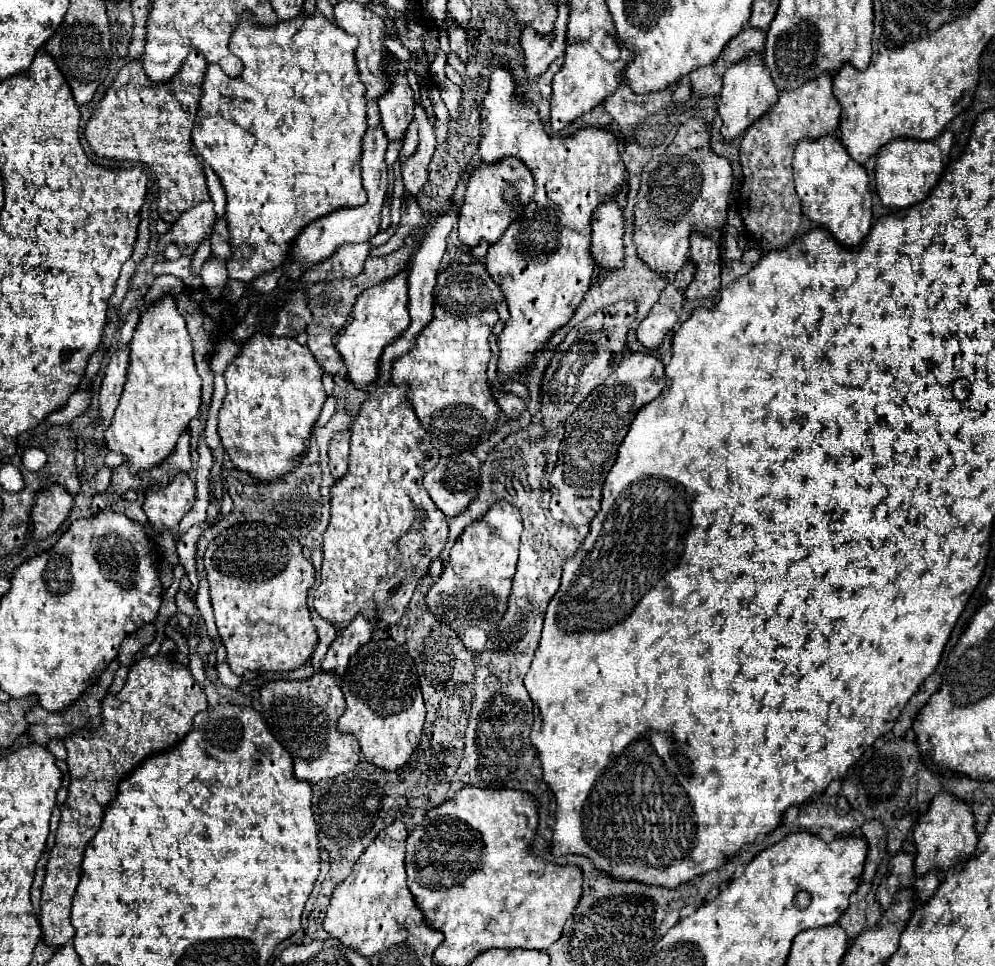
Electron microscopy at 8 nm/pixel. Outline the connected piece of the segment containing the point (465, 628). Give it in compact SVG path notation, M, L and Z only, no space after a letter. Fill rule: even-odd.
M497 501L483 519L463 529L449 553L449 559L445 561L451 565L451 569L443 567L441 577L431 585L425 595L427 609L435 617L439 617L441 603L451 597L451 609L447 609L447 615L441 617L443 621L449 621L449 625L463 641L465 649L471 653L483 651L487 643L487 633L501 623L507 611L507 599L511 595L511 583L517 567L521 531L523 523L519 509L507 501Z

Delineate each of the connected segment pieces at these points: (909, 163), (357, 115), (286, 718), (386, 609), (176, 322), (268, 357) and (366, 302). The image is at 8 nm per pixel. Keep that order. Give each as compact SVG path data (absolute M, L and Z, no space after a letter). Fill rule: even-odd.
M941 133L933 141L915 141L915 139L895 139L883 145L877 153L875 165L875 183L881 203L889 209L905 209L923 201L929 191L939 183L941 173L949 163L949 151L953 147L953 135Z
M243 11L243 15L239 15L239 23L235 25L235 31L231 33L231 43L229 43L229 49L243 61L243 67L245 67L243 73L239 77L231 79L222 72L218 65L208 65L203 82L203 95L199 101L199 113L197 113L195 127L193 127L193 145L195 145L197 153L209 163L209 167L217 173L217 177L221 179L225 193L227 193L225 219L229 223L231 249L233 249L233 257L227 263L227 271L229 271L231 279L247 283L247 281L255 279L257 275L261 275L263 271L271 271L271 269L283 265L287 259L289 245L293 243L295 235L299 235L299 231L307 223L319 219L339 207L355 207L355 205L363 205L367 201L367 195L363 191L361 167L359 167L359 159L361 159L361 151L363 151L363 135L367 131L365 95L363 95L365 85L359 79L359 71L355 71L355 47L357 47L355 35L347 35L341 27L337 27L321 11L315 11L311 15L301 13L293 19L279 21L275 27L259 27L259 23L255 23L255 17L249 11Z
M319 671L301 681L267 681L257 689L255 699L261 703L261 713L269 731L291 753L297 779L319 783L323 779L349 773L359 763L361 749L357 739L337 729L337 719L345 709L339 675L331 675L331 671Z
M373 385L349 431L351 461L347 475L331 487L331 521L323 535L321 583L315 589L313 607L337 629L345 627L359 613L371 619L374 630L389 629L401 621L415 591L417 577L425 577L431 561L439 557L447 543L447 517L435 507L435 503L431 503L431 497L423 487L423 475L439 463L441 456L433 447L427 431L423 431L419 419L415 419L415 411L411 411L411 405L407 403L407 387L403 385ZM387 555L401 555L405 565L383 565L387 563ZM405 571L413 571L415 575L407 577Z
M167 293L141 311L129 349L125 389L105 441L111 451L121 451L129 459L135 475L159 465L173 451L179 435L199 411L201 377L195 371L185 319Z
M251 335L241 343L239 355L225 369L227 395L219 411L219 437L227 455L237 469L249 471L259 481L273 481L283 473L291 471L305 449L309 447L313 423L327 399L323 391L323 369L311 351L297 343L293 337L271 337L271 335Z
M409 265L397 275L385 279L379 285L367 287L355 301L351 311L351 319L347 319L343 333L335 339L337 351L343 355L347 363L347 377L355 383L357 389L373 383L377 379L377 363L383 353L383 347L389 345L395 337L399 337L411 323L409 317L409 295L407 295L407 271Z

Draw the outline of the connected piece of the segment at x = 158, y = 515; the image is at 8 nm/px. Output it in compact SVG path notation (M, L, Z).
M175 475L167 487L151 487L143 501L143 511L157 531L179 525L181 517L193 507L195 485L189 475Z

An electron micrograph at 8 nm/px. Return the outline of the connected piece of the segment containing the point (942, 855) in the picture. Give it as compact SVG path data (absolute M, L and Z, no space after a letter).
M943 791L929 803L927 813L919 817L919 823L913 829L913 841L917 847L917 857L915 857L917 875L925 875L931 869L945 871L975 851L977 845L975 817L971 815L967 803L959 803L955 795Z

